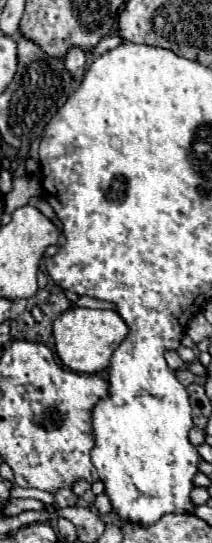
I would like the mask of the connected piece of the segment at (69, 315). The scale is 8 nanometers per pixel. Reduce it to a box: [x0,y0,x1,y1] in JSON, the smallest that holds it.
[52,307,128,373]

